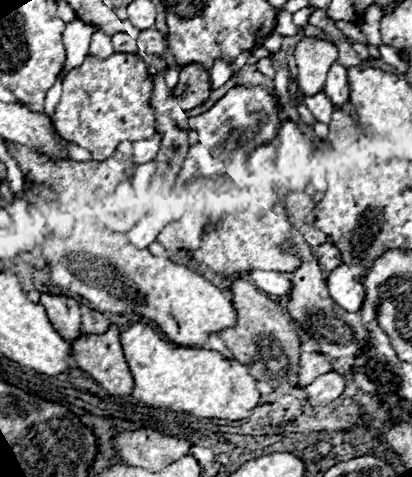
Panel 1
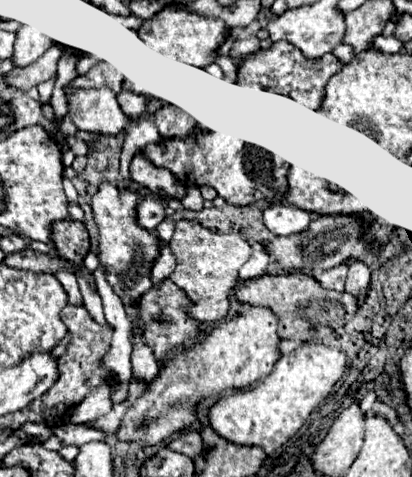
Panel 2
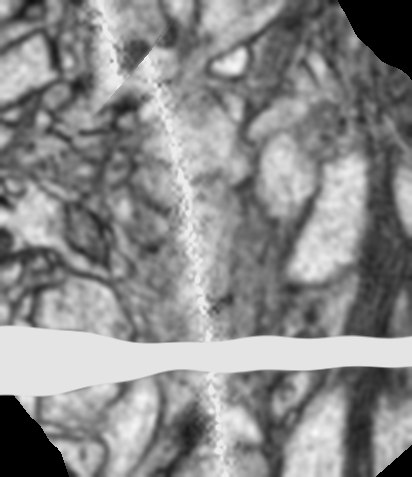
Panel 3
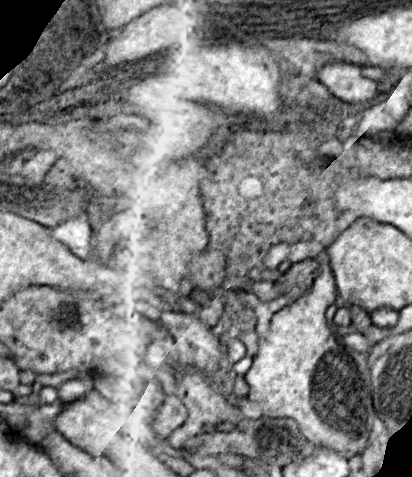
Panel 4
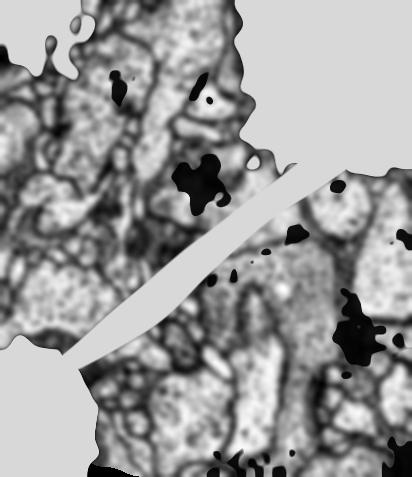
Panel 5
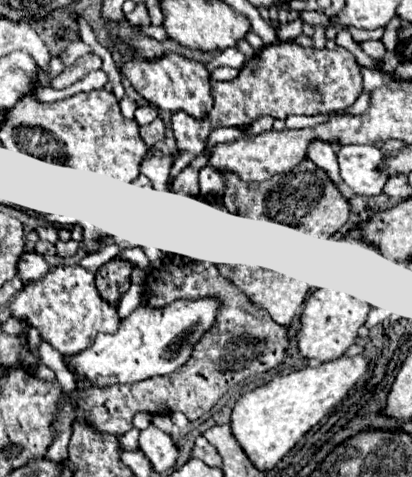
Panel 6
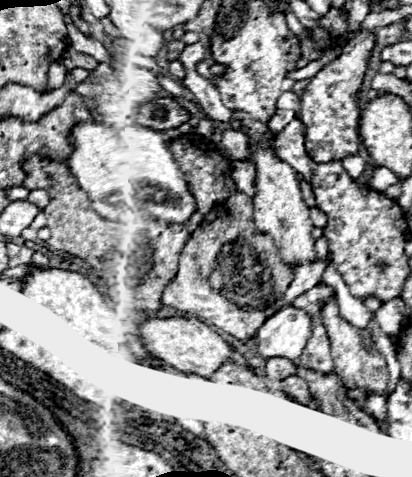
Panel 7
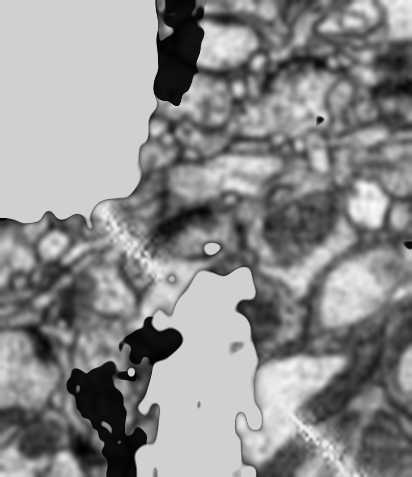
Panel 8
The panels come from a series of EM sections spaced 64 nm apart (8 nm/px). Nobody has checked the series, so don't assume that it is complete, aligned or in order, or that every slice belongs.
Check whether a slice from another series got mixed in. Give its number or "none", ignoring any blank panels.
none

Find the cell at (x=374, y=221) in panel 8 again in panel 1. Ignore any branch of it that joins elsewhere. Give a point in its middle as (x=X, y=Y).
(x=344, y=286)

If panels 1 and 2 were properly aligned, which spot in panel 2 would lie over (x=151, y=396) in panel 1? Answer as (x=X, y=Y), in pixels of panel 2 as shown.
(x=285, y=437)

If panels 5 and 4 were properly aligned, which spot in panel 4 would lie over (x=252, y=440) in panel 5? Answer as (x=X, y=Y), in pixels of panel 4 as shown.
(x=404, y=206)

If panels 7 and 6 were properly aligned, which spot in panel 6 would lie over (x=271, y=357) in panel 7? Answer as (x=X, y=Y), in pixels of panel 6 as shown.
(x=384, y=186)

